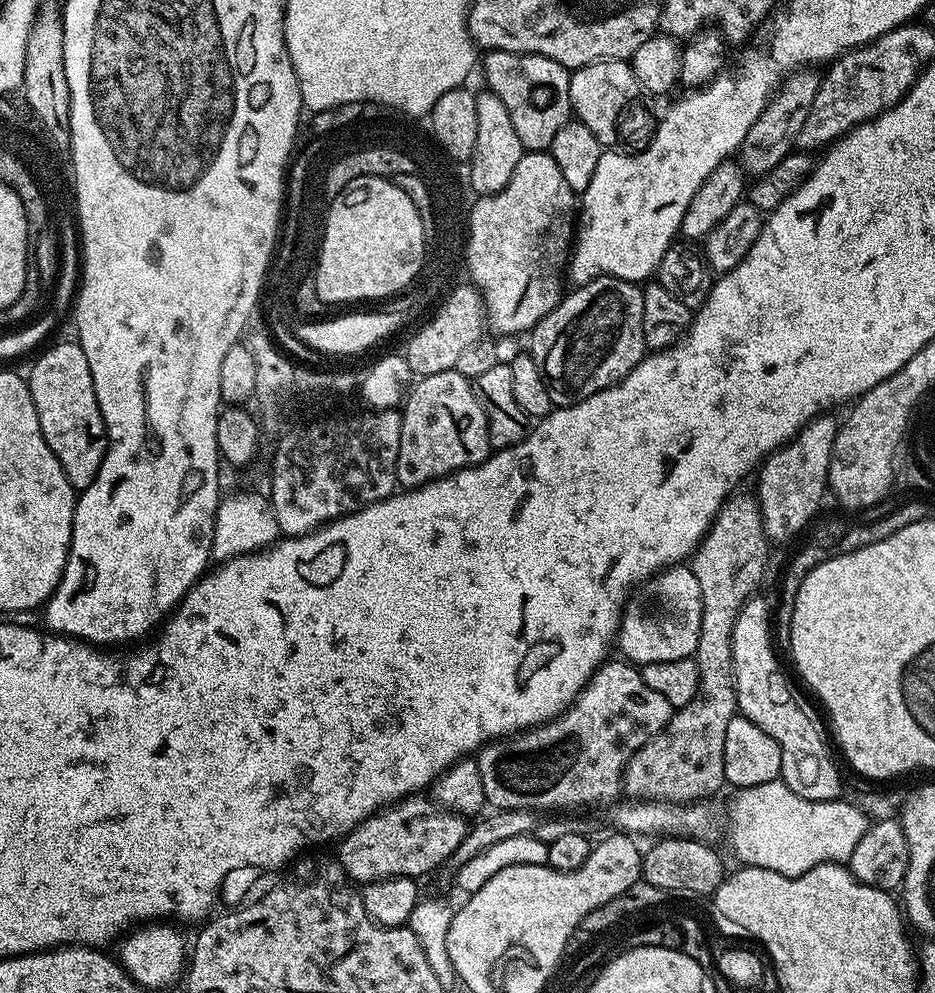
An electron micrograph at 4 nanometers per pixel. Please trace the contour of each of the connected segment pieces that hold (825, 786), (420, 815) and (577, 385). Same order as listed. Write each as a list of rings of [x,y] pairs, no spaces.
[[[753,594],[742,606],[738,618],[734,622],[734,634],[732,635],[732,673],[736,683],[736,707],[750,722],[762,726],[774,742],[778,742],[778,750],[782,750],[782,770],[780,779],[794,794],[798,794],[807,800],[834,800],[841,795],[840,772],[828,753],[828,744],[820,733],[820,728],[795,704],[792,700],[783,700],[778,689],[772,685],[772,679],[776,676],[776,652],[772,649],[774,636],[770,631],[770,604],[760,597],[760,594]]]
[[[427,795],[406,796],[367,816],[354,831],[343,837],[338,844],[338,859],[346,874],[360,886],[391,876],[421,878],[439,864],[447,865],[451,861],[469,827],[469,821],[459,812],[441,808]]]
[[[595,276],[590,282],[571,290],[573,292],[569,291],[556,308],[546,314],[546,318],[536,323],[530,333],[530,355],[538,366],[538,374],[542,374],[542,382],[546,382],[546,390],[550,390],[553,405],[556,406],[577,404],[606,390],[611,384],[617,384],[646,355],[642,334],[642,288],[639,283],[613,276]]]

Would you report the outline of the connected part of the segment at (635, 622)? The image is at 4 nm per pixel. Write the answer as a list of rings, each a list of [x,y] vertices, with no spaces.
[[[688,566],[666,568],[645,580],[629,595],[628,603],[624,606],[624,614],[620,617],[618,652],[620,648],[619,655],[636,666],[687,660],[698,646],[698,630],[701,626],[702,598],[698,590],[698,578],[694,578],[691,567]]]

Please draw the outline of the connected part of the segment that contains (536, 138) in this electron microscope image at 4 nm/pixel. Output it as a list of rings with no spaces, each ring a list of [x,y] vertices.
[[[506,50],[485,51],[482,66],[483,62],[487,87],[498,94],[502,102],[506,102],[506,110],[510,110],[510,122],[514,122],[514,130],[518,138],[522,138],[522,146],[529,152],[551,149],[554,134],[558,134],[558,130],[562,130],[562,126],[574,116],[570,102],[569,69],[542,54]]]

